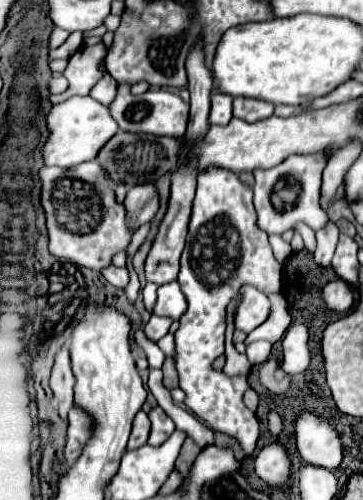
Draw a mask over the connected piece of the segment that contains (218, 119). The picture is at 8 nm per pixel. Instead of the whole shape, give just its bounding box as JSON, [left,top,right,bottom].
[210,92,232,124]

